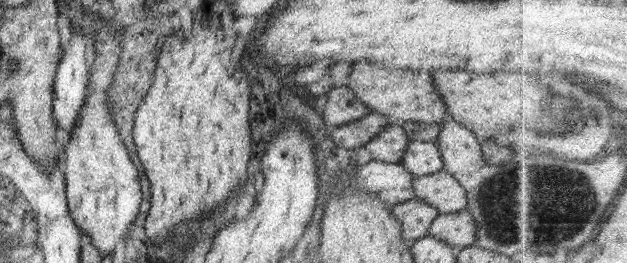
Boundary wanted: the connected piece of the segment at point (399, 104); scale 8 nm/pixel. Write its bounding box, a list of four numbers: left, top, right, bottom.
[348,62,452,124]

